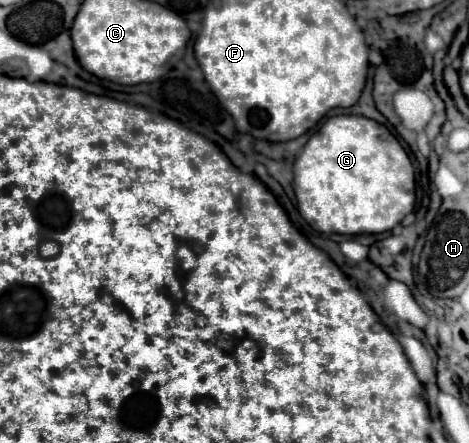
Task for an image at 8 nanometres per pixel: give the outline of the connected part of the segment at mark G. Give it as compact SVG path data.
M341 114L329 118L295 162L295 196L307 224L325 234L379 234L393 230L415 204L413 164L397 138L379 122Z

